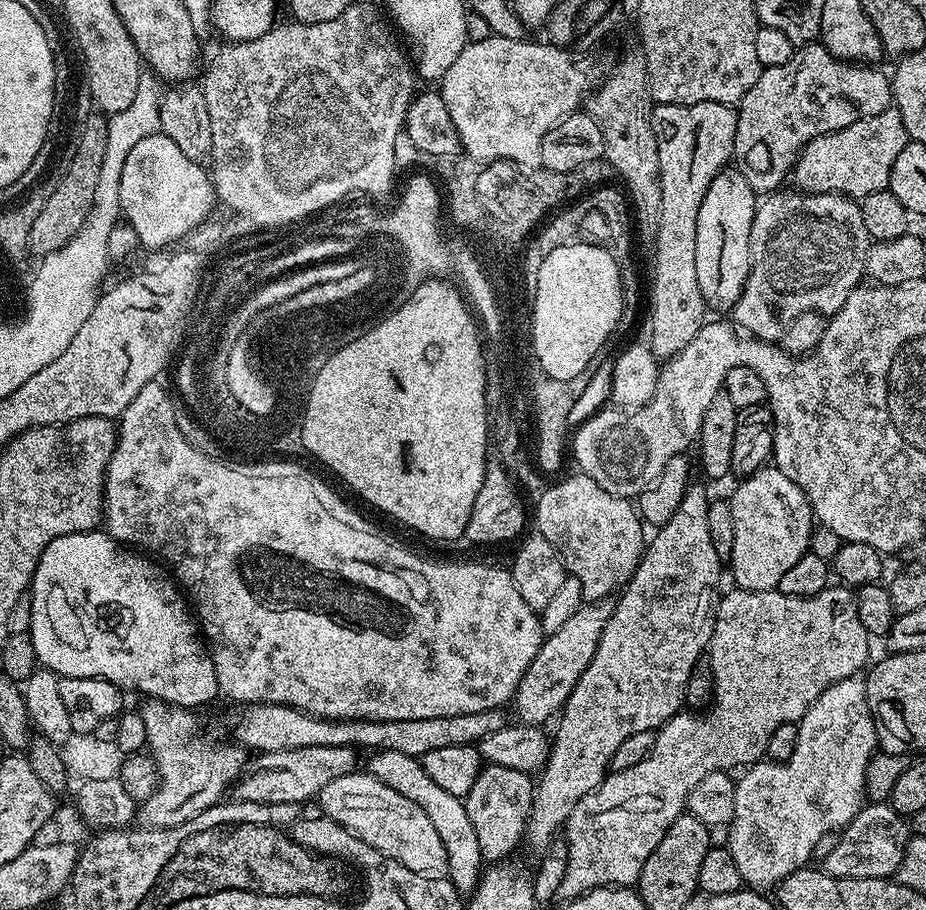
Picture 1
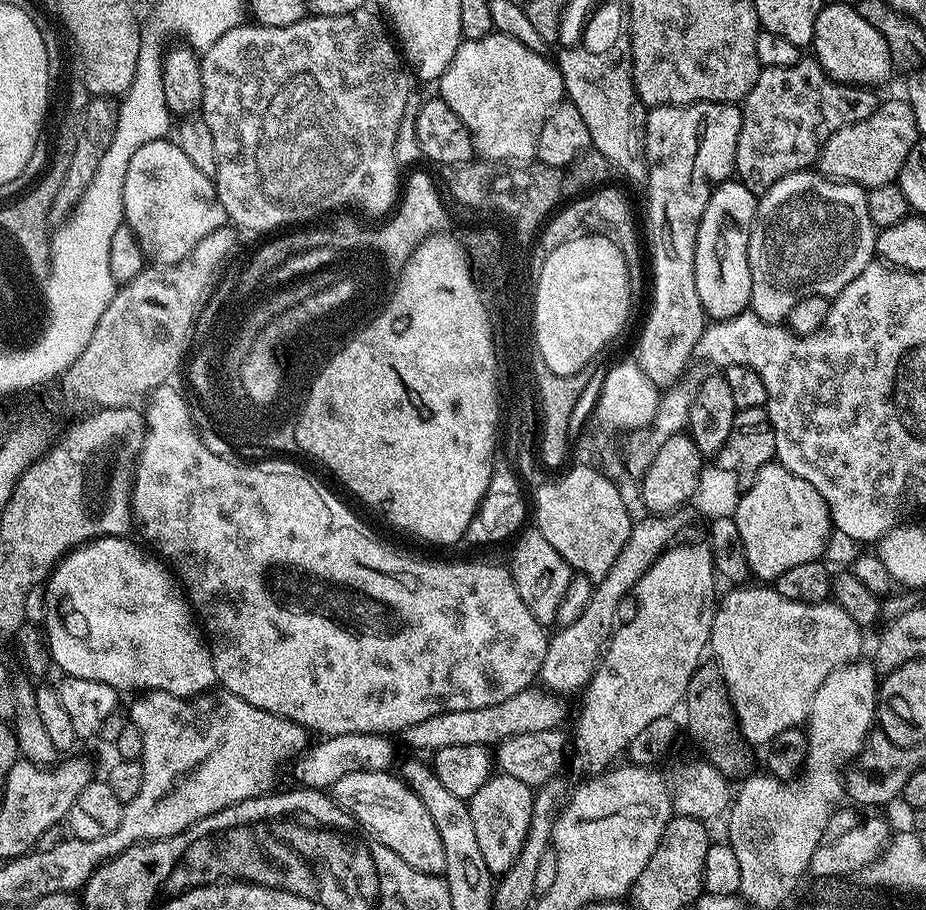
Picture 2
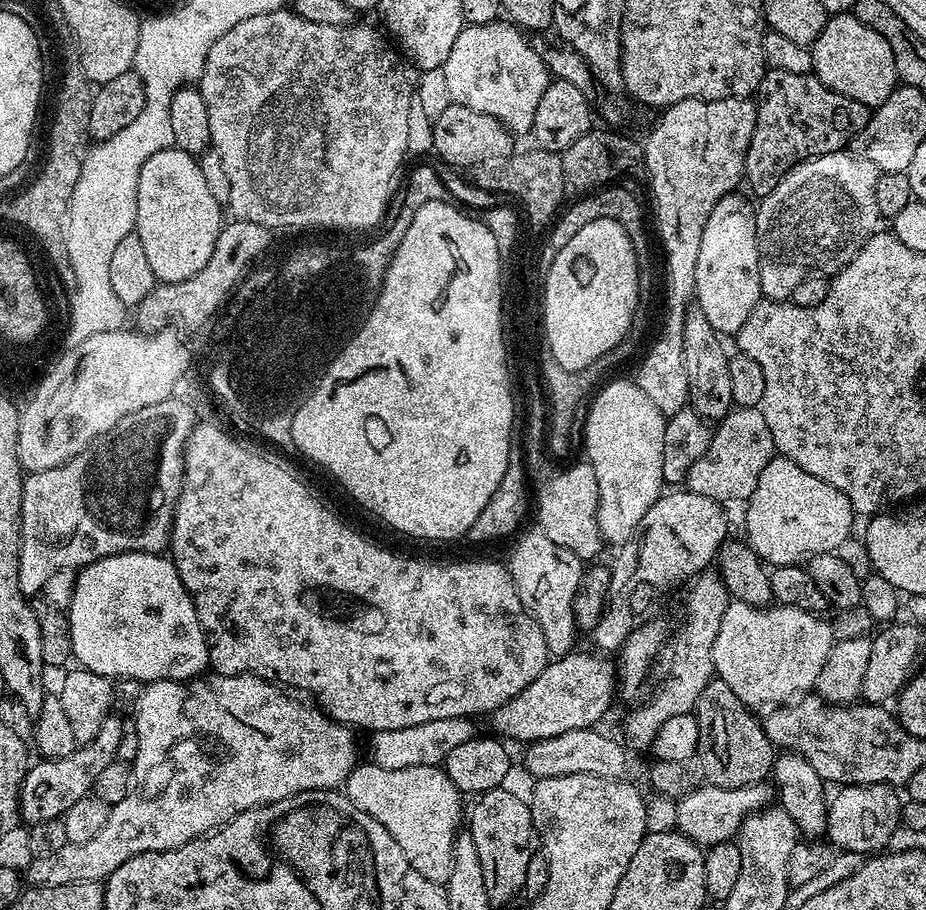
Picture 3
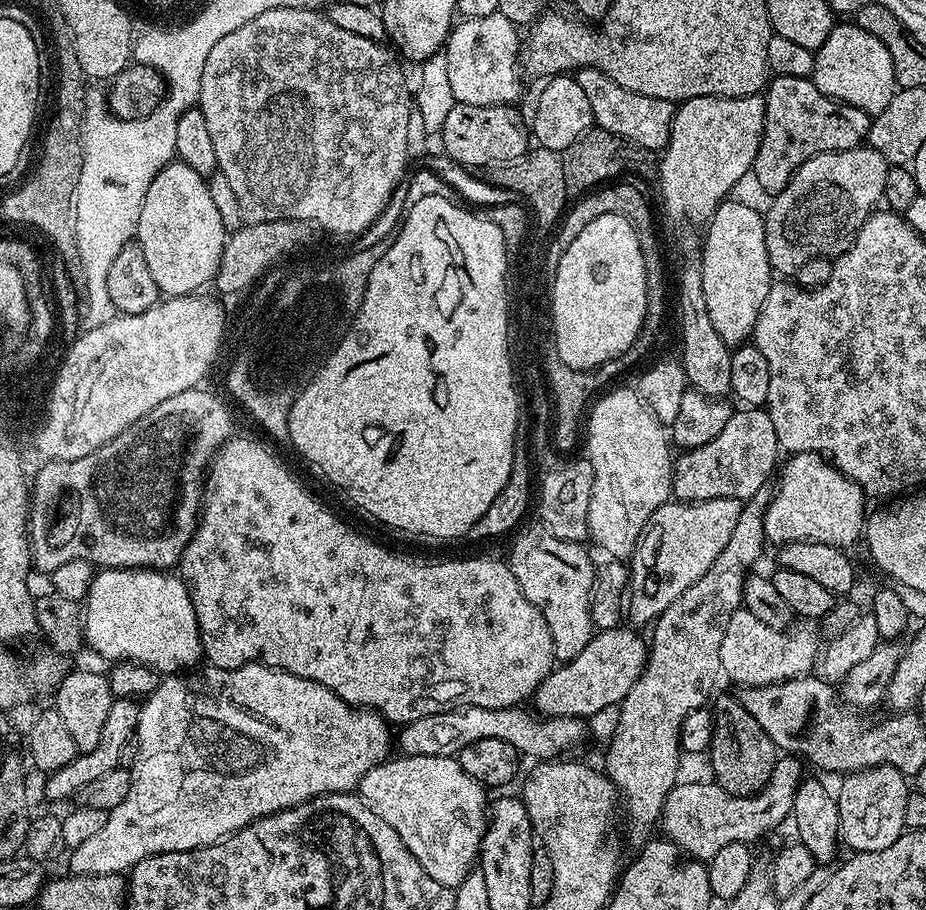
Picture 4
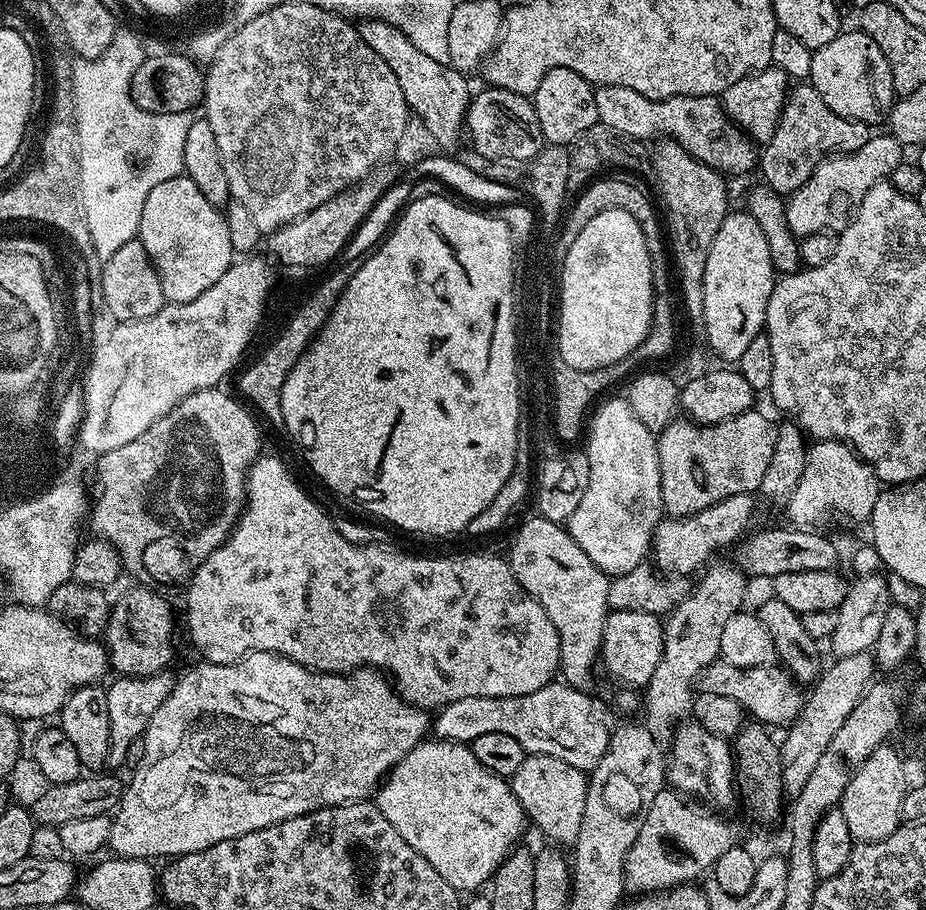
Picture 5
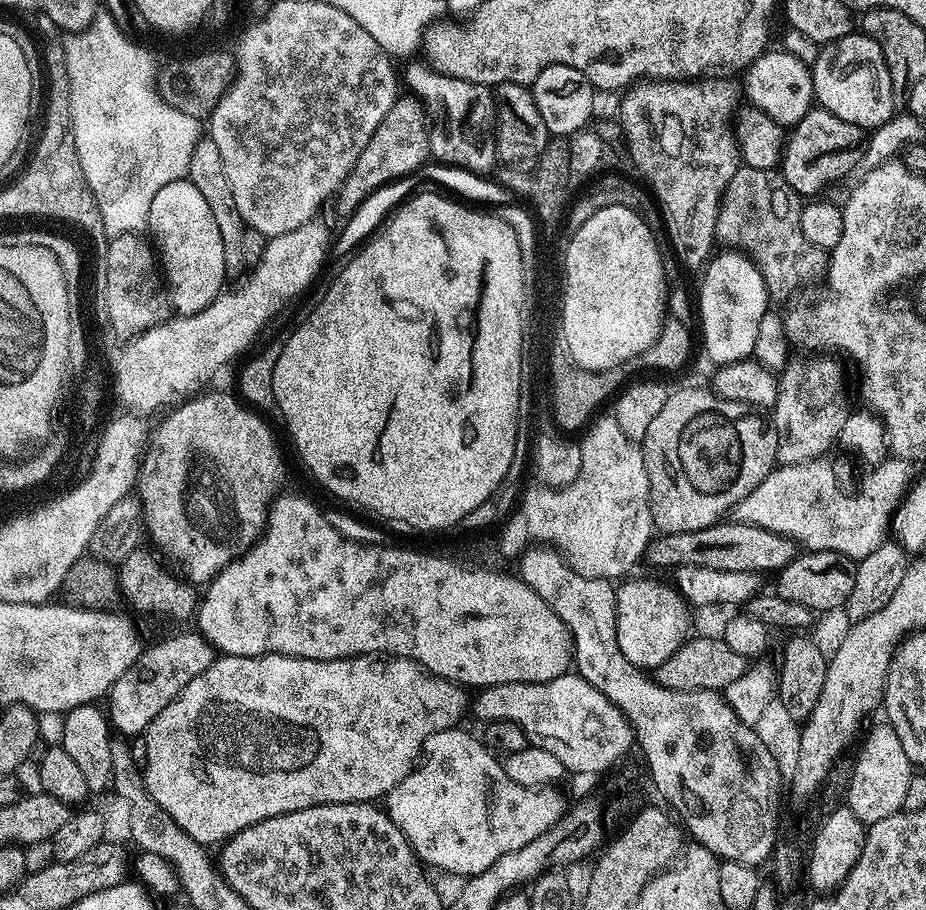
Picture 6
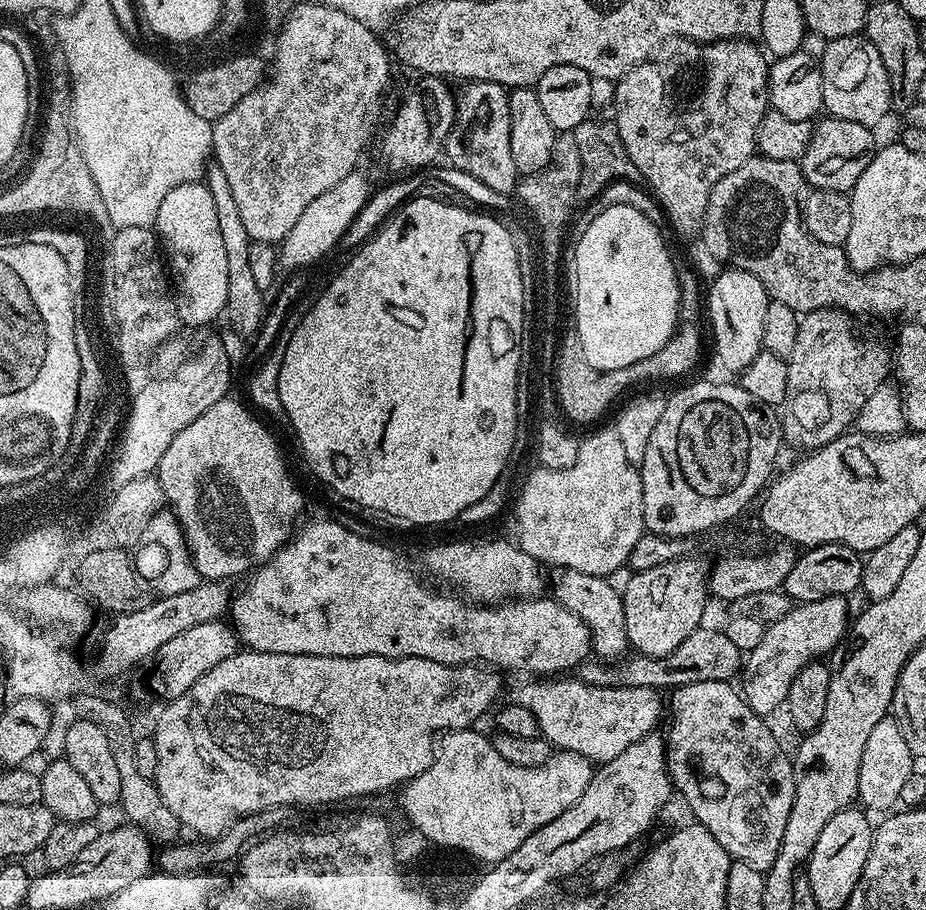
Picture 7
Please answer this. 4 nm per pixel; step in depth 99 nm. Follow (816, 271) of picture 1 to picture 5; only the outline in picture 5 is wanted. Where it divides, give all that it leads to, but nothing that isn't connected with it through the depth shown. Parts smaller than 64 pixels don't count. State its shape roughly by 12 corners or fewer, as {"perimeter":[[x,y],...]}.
{"perimeter":[[874,134],[829,156],[787,197],[792,235],[839,234],[905,159]]}

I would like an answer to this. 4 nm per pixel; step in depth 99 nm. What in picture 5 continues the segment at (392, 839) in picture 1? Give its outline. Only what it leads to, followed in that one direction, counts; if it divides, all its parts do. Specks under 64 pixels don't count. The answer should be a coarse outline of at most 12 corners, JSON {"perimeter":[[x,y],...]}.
{"perimeter":[[425,739],[374,793],[457,893],[521,843],[507,779]]}

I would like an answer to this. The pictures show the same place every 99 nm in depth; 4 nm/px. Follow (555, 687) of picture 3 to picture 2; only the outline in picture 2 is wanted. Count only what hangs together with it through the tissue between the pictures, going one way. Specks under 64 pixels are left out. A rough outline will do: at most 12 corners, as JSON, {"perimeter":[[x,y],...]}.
{"perimeter":[[533,686],[478,710],[450,710],[402,733],[442,746],[495,746],[560,728],[563,695]]}

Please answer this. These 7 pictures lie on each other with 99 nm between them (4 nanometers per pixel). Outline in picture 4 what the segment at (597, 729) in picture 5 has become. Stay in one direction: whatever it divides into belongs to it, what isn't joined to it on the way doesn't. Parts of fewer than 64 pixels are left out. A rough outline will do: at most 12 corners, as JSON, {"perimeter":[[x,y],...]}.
{"perimeter":[[466,706],[399,729],[406,756],[459,757],[502,738],[547,762],[583,742],[574,716]]}

